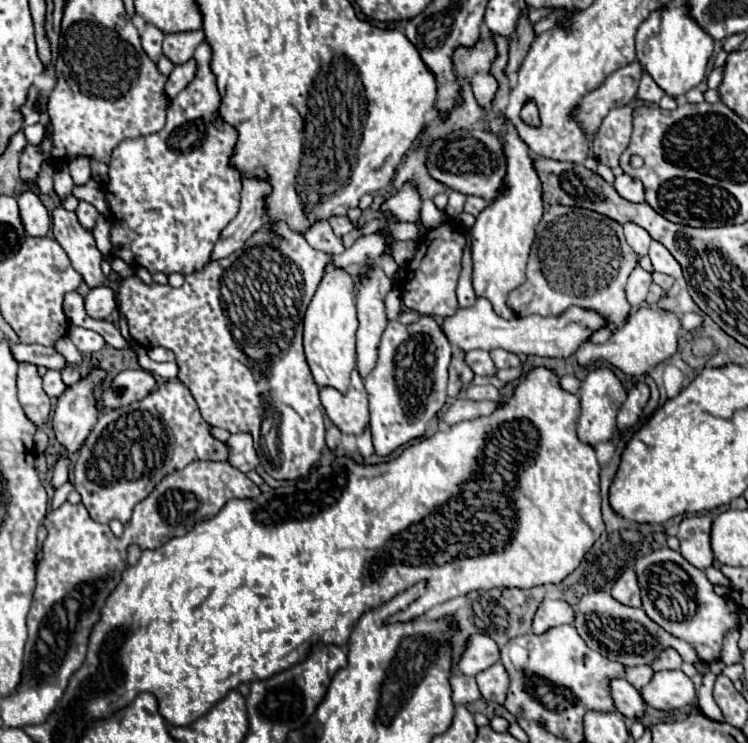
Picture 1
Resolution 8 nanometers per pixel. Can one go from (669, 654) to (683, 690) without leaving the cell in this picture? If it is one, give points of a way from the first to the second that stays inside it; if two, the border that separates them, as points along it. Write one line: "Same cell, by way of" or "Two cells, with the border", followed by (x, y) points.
Two cells, with the border (655, 672), (681, 669)

